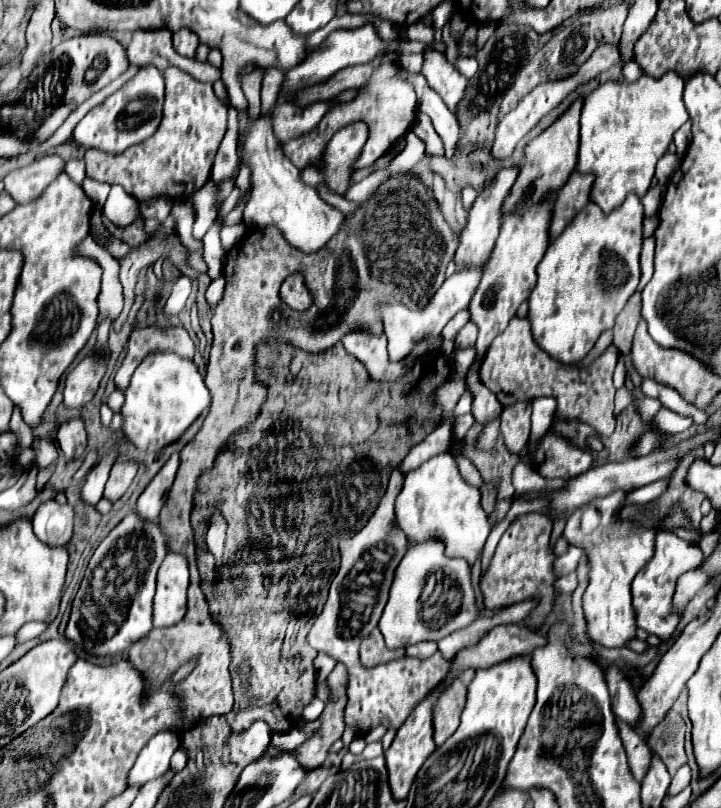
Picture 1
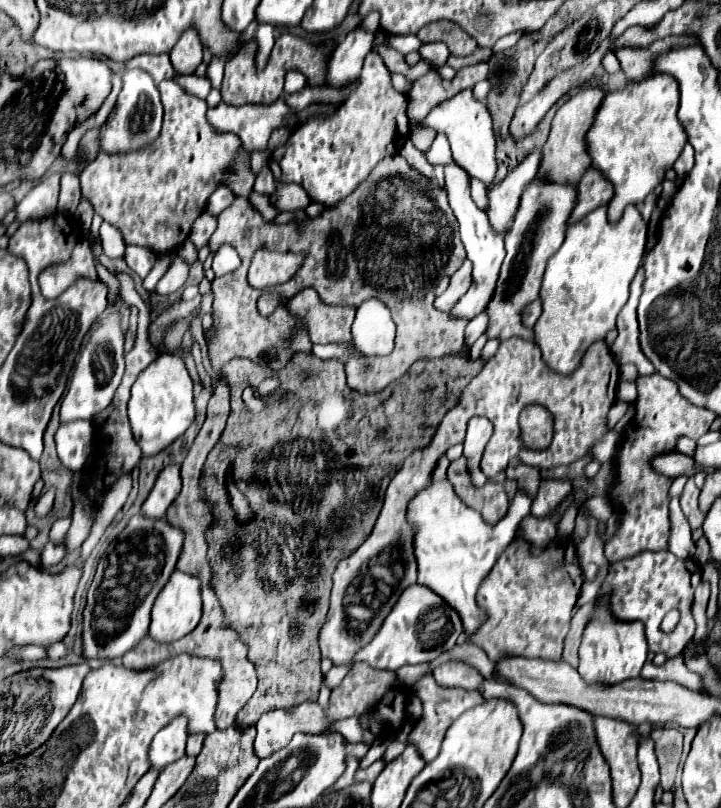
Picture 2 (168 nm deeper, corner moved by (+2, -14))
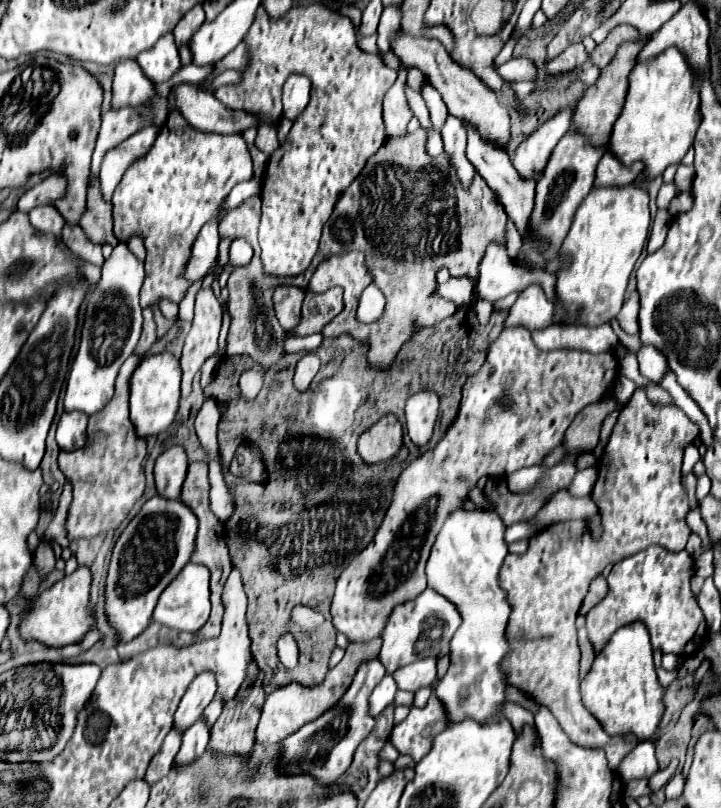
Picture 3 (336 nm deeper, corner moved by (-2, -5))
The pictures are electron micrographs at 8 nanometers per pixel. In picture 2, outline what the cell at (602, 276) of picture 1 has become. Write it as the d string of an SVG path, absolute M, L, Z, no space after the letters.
M628 205L624 209L622 219L614 225L608 223L606 219L606 207L598 207L592 213L588 213L584 219L580 219L578 223L568 227L562 247L548 261L548 267L542 279L542 289L540 289L542 315L534 325L534 339L542 351L544 363L552 371L560 375L572 375L578 369L588 347L594 341L604 339L608 331L616 329L616 317L628 301L630 281L634 279L640 267L644 247L646 247L646 221L642 219L636 205Z

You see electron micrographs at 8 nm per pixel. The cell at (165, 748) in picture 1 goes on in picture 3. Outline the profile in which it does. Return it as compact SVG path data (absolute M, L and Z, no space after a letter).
M206 670L200 672L188 686L176 714L174 714L174 728L178 730L186 730L188 726L192 726L192 722L196 722L196 718L200 718L200 714L204 712L204 708L212 702L214 694L216 694L216 676L214 672Z

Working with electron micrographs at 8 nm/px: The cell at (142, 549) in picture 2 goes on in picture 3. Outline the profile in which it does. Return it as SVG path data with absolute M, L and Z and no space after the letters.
M152 498L118 538L106 578L106 612L122 644L136 638L150 624L158 596L190 562L196 530L198 518L186 504L180 500L166 500L162 506L160 498Z

